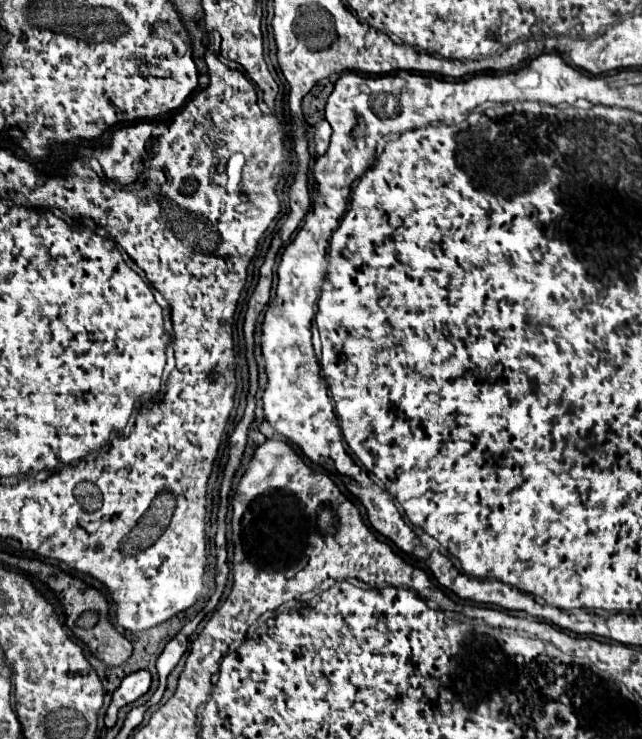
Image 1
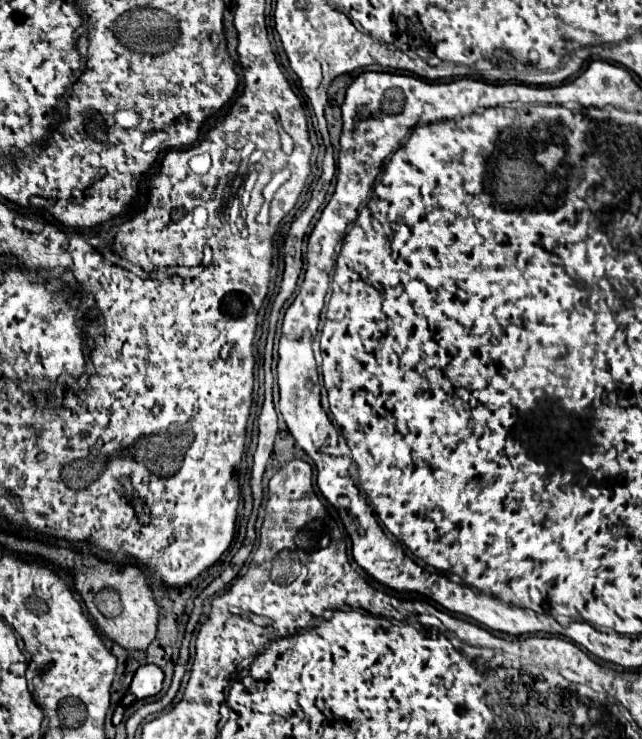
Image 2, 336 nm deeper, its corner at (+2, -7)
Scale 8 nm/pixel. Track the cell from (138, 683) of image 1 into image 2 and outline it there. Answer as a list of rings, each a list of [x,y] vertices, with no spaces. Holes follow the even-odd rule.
[[[154,664],[140,666],[130,684],[130,694],[134,694],[140,700],[156,696],[162,690],[162,680],[164,680],[164,674],[158,666],[154,666]]]

